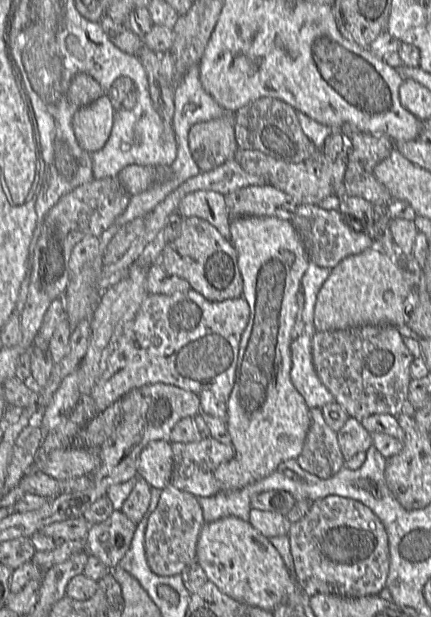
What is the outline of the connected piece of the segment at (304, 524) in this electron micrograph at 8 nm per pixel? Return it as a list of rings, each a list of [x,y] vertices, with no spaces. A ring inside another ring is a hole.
[[[337,495],[315,500],[304,517],[290,524],[288,536],[296,579],[308,596],[362,597],[378,595],[385,587],[388,535],[379,518],[363,503]]]

